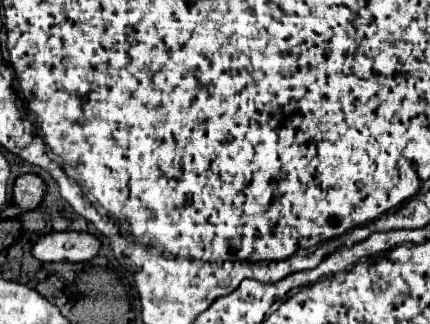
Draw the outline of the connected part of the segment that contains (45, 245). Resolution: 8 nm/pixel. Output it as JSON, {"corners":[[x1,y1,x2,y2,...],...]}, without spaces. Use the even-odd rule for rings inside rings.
{"corners":[[49,233,33,245,33,255,39,261,71,261,87,263,101,251,101,241,91,233]]}

